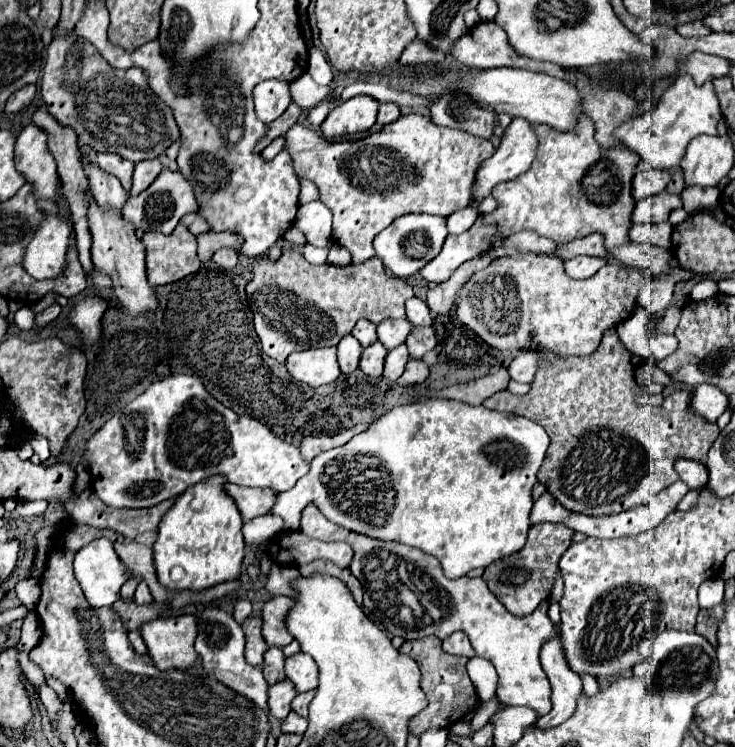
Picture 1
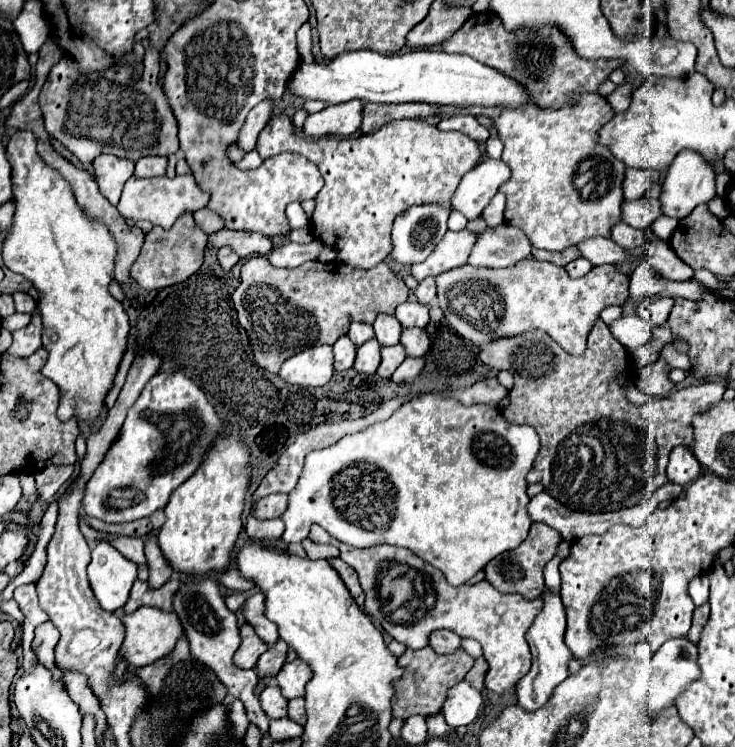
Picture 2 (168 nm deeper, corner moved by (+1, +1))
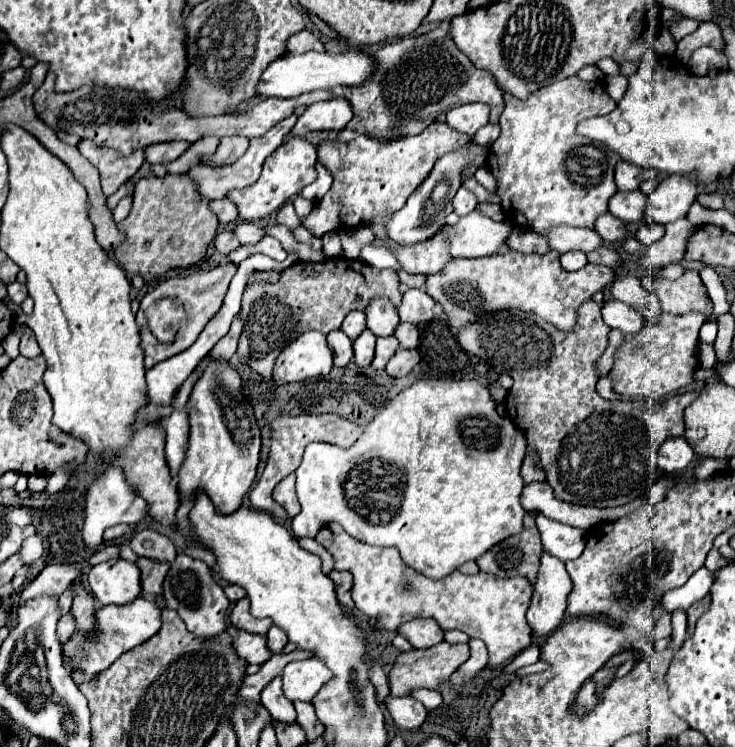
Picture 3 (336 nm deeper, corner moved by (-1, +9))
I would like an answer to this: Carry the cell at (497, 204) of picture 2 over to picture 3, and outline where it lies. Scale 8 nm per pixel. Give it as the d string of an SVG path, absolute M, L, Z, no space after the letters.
M480 167L480 169L474 173L474 177L478 179L480 185L484 185L484 187L488 189L490 195L496 195L496 187L498 187L498 185L496 185L496 181L494 181L494 175L492 175L488 169L482 169L482 167Z

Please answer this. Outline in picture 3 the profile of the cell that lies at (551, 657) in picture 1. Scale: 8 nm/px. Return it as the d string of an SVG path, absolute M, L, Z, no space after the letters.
M542 553L532 605L526 613L528 625L538 639L548 637L548 633L564 623L566 597L570 589L572 581L568 571L564 569L564 563L548 553Z

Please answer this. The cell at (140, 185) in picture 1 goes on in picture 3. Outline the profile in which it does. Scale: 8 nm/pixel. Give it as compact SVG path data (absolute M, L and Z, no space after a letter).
M168 141L168 143L156 143L146 147L146 161L150 165L154 163L170 163L174 159L178 159L186 149L188 149L188 141Z

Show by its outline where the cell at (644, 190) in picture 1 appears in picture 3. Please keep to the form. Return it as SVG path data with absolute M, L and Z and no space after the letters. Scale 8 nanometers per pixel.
M620 161L616 165L618 191L636 191L636 189L640 189L640 185L646 179L652 179L652 177L658 177L656 169L642 169L642 167L638 167L634 163L626 163L626 161Z

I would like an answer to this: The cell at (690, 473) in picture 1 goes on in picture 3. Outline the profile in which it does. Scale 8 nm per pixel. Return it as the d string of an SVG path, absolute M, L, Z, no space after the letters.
M684 437L666 439L658 449L658 457L656 457L658 467L668 475L682 473L684 469L690 467L692 459L694 459L694 451Z

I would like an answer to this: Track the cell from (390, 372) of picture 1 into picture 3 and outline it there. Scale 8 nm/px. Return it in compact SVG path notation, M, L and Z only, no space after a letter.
M394 335L380 337L376 341L376 357L372 361L372 367L374 369L384 369L386 361L390 361L390 357L398 351L398 347L400 347L400 343L398 343L398 339Z

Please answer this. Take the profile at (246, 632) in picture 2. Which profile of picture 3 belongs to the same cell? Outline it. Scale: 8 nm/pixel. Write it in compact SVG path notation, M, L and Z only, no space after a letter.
M230 627L228 633L234 641L232 645L234 645L238 657L242 657L246 663L262 665L266 659L272 657L272 653L266 647L266 637L264 635L252 635L252 633L240 631L236 627Z

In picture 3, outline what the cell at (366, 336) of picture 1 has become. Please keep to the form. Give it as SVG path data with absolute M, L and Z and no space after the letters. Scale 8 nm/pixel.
M352 311L342 323L342 331L354 341L366 329L366 315L362 311Z

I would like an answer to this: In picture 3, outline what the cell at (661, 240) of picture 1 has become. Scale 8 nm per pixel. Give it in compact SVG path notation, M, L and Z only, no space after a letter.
M606 213L606 215L598 217L594 229L596 229L596 231L600 233L600 237L602 237L604 241L608 241L608 243L614 243L614 241L620 243L620 241L624 241L624 239L630 235L626 223L622 223L622 221L620 221L618 217L614 217L612 213Z

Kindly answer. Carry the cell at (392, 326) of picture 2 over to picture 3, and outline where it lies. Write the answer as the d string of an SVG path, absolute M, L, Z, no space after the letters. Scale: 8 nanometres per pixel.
M386 297L374 299L366 309L366 325L372 333L376 333L376 337L392 335L394 329L400 325L396 307Z

